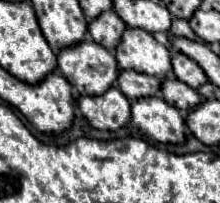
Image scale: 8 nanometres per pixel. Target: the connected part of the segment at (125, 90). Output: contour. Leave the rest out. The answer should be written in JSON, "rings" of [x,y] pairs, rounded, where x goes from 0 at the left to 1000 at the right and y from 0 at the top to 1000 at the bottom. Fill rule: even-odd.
{"rings":[[[550,350],[532,419],[550,438],[550,458],[595,498],[595,488],[632,488],[632,468],[723,468],[723,429],[732,429],[732,389],[686,379],[686,369],[650,369],[623,350]]]}

